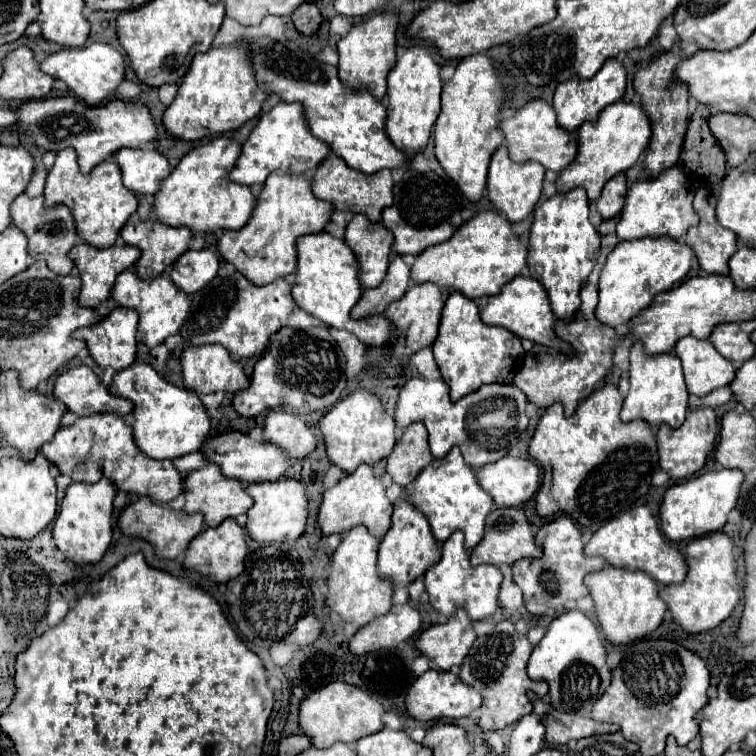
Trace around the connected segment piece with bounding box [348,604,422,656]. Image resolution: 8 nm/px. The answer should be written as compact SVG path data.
M412 604L392 606L388 614L360 628L348 642L348 648L354 656L364 656L376 650L396 648L400 642L418 634L420 626L422 626L422 616Z

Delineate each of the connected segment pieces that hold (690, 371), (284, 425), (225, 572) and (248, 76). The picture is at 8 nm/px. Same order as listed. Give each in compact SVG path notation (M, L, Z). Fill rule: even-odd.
M684 336L676 342L674 354L682 360L686 388L690 394L706 396L734 380L736 368L730 360L720 356L708 340Z
M282 410L268 412L264 422L264 442L282 448L290 458L304 458L316 448L314 432L302 418Z
M228 518L216 528L206 528L204 532L200 532L192 540L192 544L186 550L184 568L192 570L192 572L198 572L202 576L208 576L214 582L228 582L228 580L232 580L232 578L242 574L244 558L246 558L246 536L244 536L244 530L232 518Z
M242 44L220 46L204 54L196 54L188 74L184 76L176 98L162 116L164 128L180 140L196 142L238 130L260 114L266 92L256 84L254 72Z

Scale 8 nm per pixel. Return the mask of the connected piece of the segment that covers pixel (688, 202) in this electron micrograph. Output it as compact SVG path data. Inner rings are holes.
M668 168L664 170L656 180L640 178L626 196L626 206L620 216L620 222L616 226L618 238L620 240L632 240L632 238L660 238L660 236L670 236L680 240L686 230L696 224L698 216L692 208L694 200L694 188L688 180L688 176L678 168Z

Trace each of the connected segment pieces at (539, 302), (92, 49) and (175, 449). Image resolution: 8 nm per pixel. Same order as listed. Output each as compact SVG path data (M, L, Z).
M516 276L514 280L510 280L502 292L498 292L496 296L490 296L486 300L486 304L480 308L480 318L484 324L488 326L502 326L508 328L510 332L514 332L516 336L520 336L522 340L532 340L536 344L542 346L550 346L558 352L570 352L570 344L564 344L562 340L556 338L552 326L554 326L554 312L550 308L550 300L548 294L544 290L544 286L530 278L530 276Z
M90 44L86 48L66 48L60 52L54 52L52 56L44 58L40 62L40 70L50 74L52 78L62 80L78 98L82 98L86 104L98 104L110 94L116 92L118 84L124 80L124 58L122 54L112 48L110 44Z
M134 362L132 366L114 374L108 390L114 396L122 396L134 402L132 434L136 446L150 458L174 460L190 452L198 452L202 442L212 434L210 418L202 406L198 394L170 384L146 362Z

